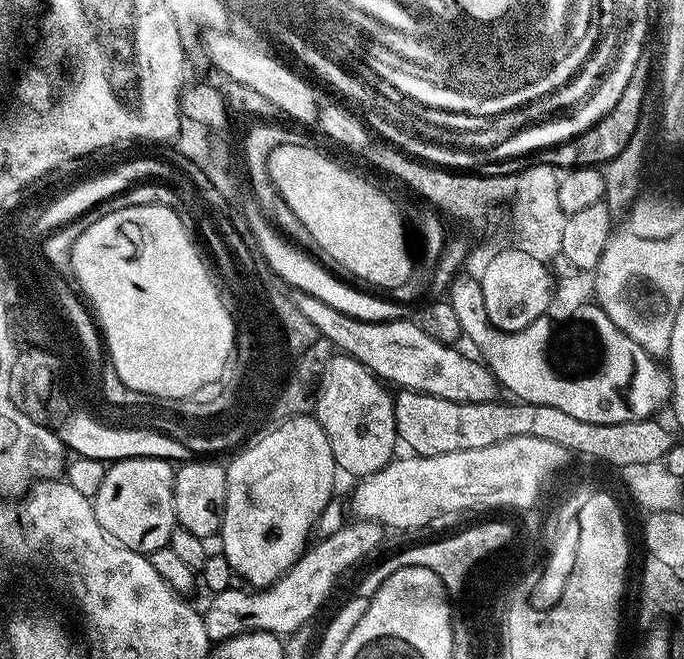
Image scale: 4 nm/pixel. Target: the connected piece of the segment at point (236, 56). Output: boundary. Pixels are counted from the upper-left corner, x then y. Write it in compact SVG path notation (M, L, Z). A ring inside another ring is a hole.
M216 32L204 40L204 48L208 51L208 60L229 81L250 87L269 100L281 113L285 112L292 120L310 121L317 115L316 96L312 88L296 72L291 72L280 60L275 60L268 52L255 48L252 44L243 44L224 32Z

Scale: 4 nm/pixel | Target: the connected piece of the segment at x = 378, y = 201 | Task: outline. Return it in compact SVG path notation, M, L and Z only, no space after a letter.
M298 142L280 144L273 150L268 159L268 173L284 204L290 206L298 222L306 226L313 245L330 254L336 264L350 270L350 274L358 274L358 278L370 286L377 284L388 290L413 279L412 256L404 237L406 224L402 212L392 205L386 193L347 172L318 149Z

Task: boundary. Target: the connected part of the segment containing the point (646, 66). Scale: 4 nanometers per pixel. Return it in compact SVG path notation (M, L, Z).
M647 55L638 58L638 66L634 66L634 70L630 74L630 82L626 82L626 90L622 90L618 102L614 102L614 106L602 118L598 118L598 122L594 122L594 126L590 126L582 134L578 134L574 138L564 140L560 144L555 144L549 148L539 148L537 152L532 152L528 156L515 156L509 160L495 160L492 164L479 165L479 175L486 178L494 178L495 176L517 176L520 172L524 172L527 168L535 164L544 164L555 170L571 170L574 168L600 168L617 158L618 154L629 145L630 138L633 137L635 130L638 129L638 122L641 115L646 111L643 108L643 102L650 93L648 87L648 71L653 71L654 64L648 61Z

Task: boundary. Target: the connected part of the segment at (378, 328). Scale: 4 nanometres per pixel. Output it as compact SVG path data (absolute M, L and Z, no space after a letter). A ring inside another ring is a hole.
M293 291L291 293L294 305L302 312L303 317L317 330L318 336L328 338L333 349L345 357L357 360L362 366L366 366L369 372L377 380L385 385L397 384L395 387L408 392L430 394L434 398L446 398L456 405L460 403L490 403L501 395L500 383L496 375L488 368L487 364L479 359L471 360L459 352L459 347L451 344L443 344L434 337L426 334L415 319L405 318L390 321L360 321L353 320L348 314L344 314L333 306L328 306L322 301L316 300L308 293Z

